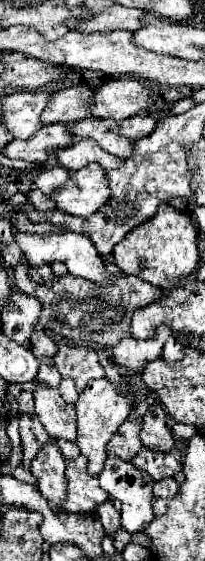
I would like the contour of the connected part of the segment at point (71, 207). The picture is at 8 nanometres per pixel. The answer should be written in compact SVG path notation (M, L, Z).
M98 163L72 171L64 187L56 189L50 197L54 199L56 209L86 219L110 199L106 171Z

